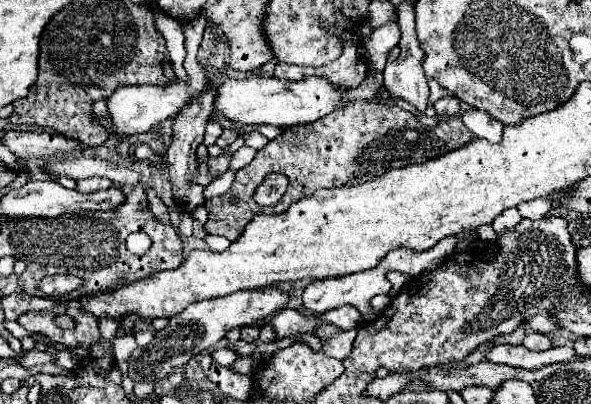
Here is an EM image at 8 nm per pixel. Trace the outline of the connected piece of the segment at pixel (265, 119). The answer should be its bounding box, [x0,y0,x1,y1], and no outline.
[214,77,348,127]

